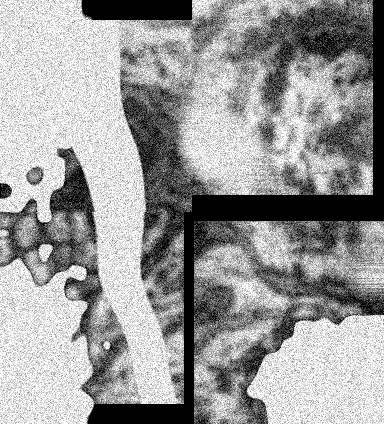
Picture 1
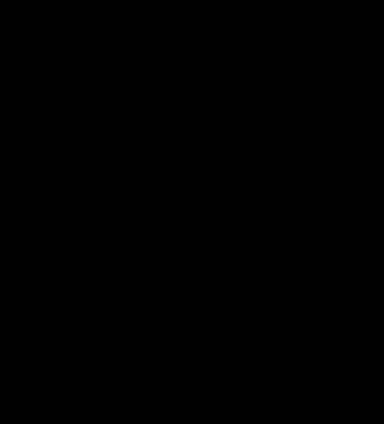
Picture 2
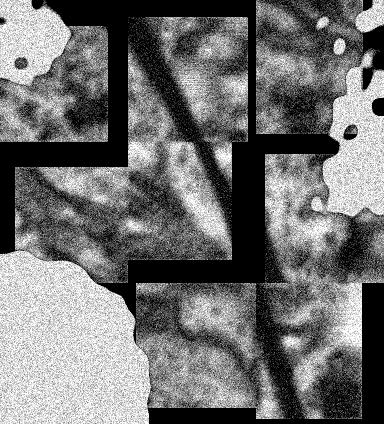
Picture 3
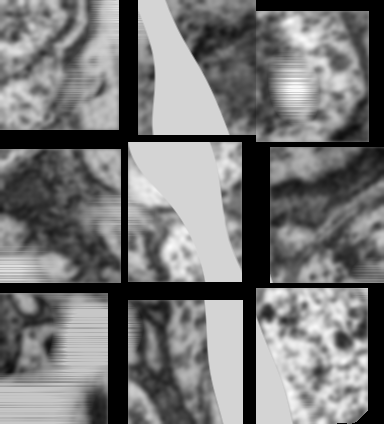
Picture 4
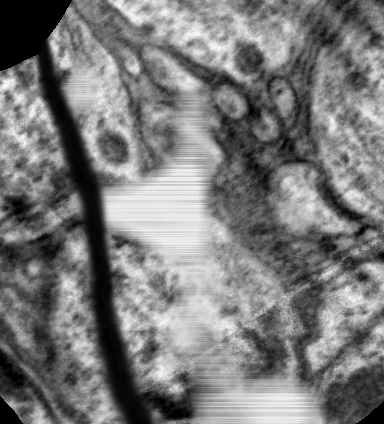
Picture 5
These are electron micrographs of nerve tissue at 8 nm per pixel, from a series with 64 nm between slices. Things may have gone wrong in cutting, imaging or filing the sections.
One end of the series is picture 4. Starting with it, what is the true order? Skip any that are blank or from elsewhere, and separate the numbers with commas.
4, 1, 3, 5

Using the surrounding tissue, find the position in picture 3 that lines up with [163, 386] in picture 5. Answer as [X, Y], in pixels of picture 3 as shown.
[337, 225]

